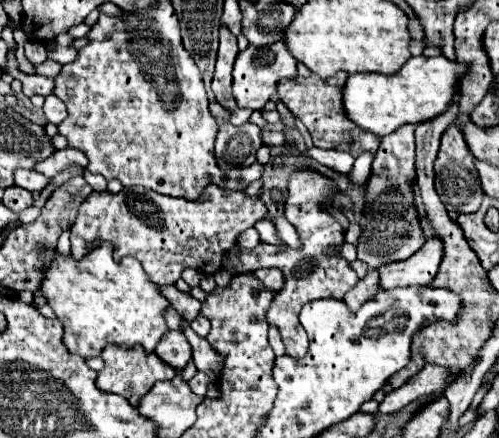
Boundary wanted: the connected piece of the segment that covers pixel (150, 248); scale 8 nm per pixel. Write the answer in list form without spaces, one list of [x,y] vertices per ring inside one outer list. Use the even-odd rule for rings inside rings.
[[[215,184],[207,186],[197,202],[163,196],[153,190],[135,196],[133,202],[123,192],[95,192],[81,204],[77,220],[71,226],[71,256],[81,260],[85,250],[91,250],[97,242],[111,242],[115,260],[137,256],[155,284],[171,286],[181,278],[185,268],[209,274],[221,270],[221,258],[235,248],[237,236],[263,220],[265,214],[267,208],[259,196],[223,190]]]

